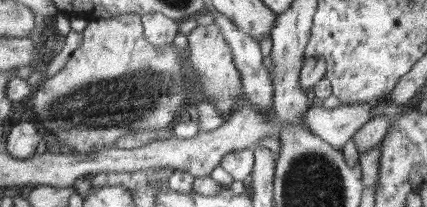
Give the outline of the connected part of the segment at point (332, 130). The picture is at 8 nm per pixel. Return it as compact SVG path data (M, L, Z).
M371 102L325 109L316 105L302 115L302 125L328 141L335 149L342 150L372 120L372 113L374 107Z

